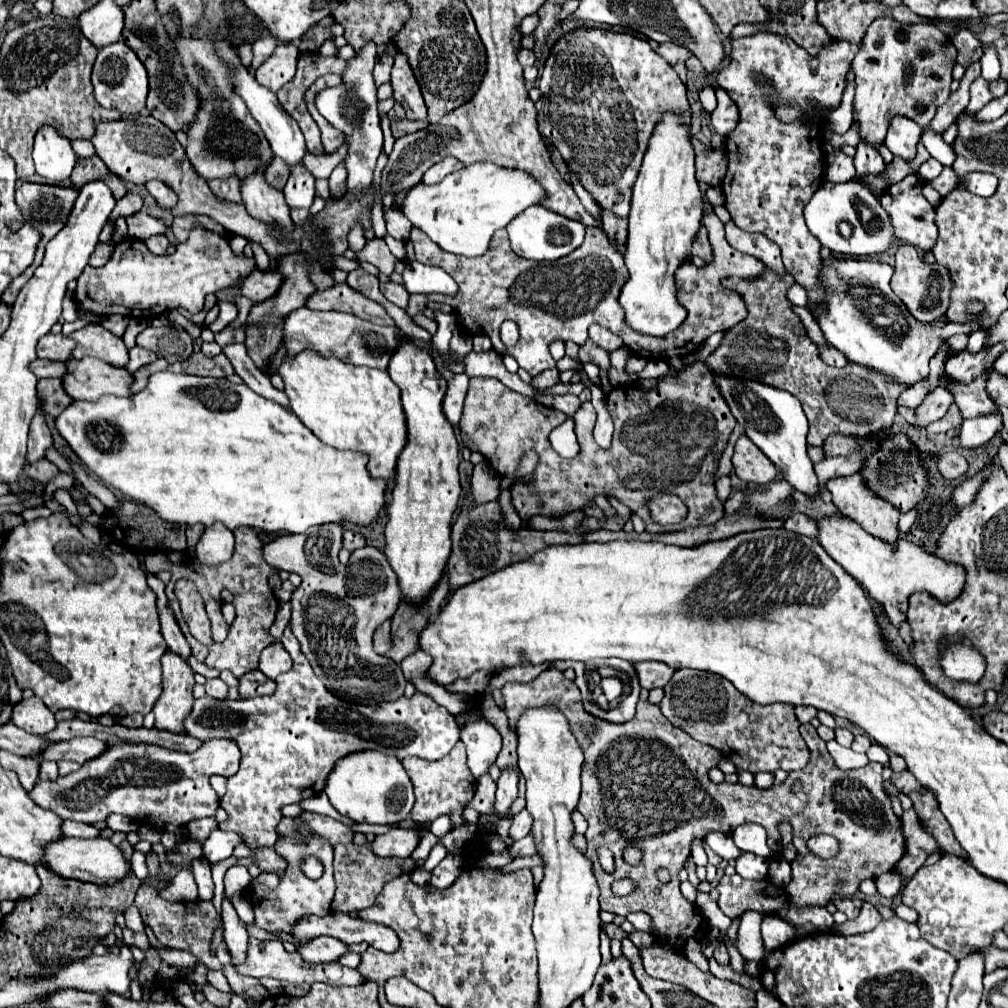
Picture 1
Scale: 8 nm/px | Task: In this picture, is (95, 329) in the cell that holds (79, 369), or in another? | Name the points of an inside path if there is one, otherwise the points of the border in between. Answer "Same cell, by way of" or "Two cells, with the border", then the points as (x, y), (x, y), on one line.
Two cells, with the border (73, 357), (76, 360), (82, 360), (82, 358), (85, 357), (94, 357), (103, 360), (104, 362), (107, 362), (109, 365), (112, 366), (124, 367)

